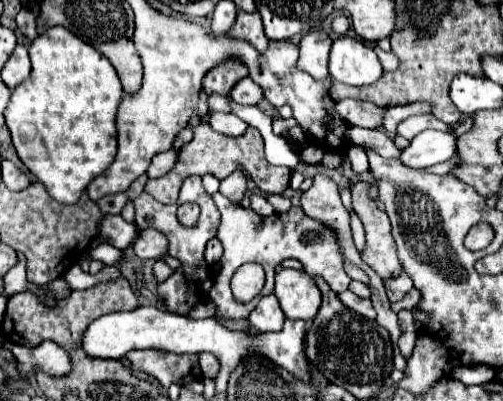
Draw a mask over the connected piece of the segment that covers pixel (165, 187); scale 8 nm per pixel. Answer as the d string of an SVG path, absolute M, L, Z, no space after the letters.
M200 124L200 126L194 128L192 142L182 146L174 170L170 170L162 178L148 180L146 192L152 194L156 200L160 200L164 204L172 204L172 202L178 200L178 190L180 190L180 184L182 184L184 178L212 174L218 180L224 180L226 176L230 176L238 168L244 170L256 182L256 186L266 194L282 194L288 188L290 170L284 168L284 166L270 166L266 162L266 158L264 158L264 140L262 140L262 136L260 136L260 132L256 128L248 128L246 134L232 138L232 136L224 136L220 132L214 132L208 124Z

